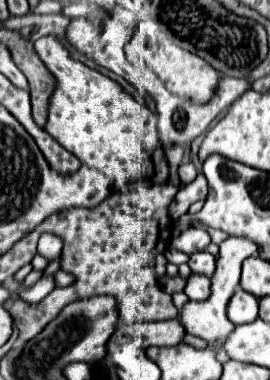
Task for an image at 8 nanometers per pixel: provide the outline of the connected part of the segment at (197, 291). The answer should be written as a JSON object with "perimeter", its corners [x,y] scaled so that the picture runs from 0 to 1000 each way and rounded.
{"perimeter":[[[711,721],[711,726],[696,732],[696,742],[689,742],[681,768],[689,768],[689,779],[696,779],[704,789],[748,795],[748,789],[778,784],[778,768],[785,768],[785,763],[778,763],[778,737],[756,732],[756,726],[741,726],[741,721]]]}

